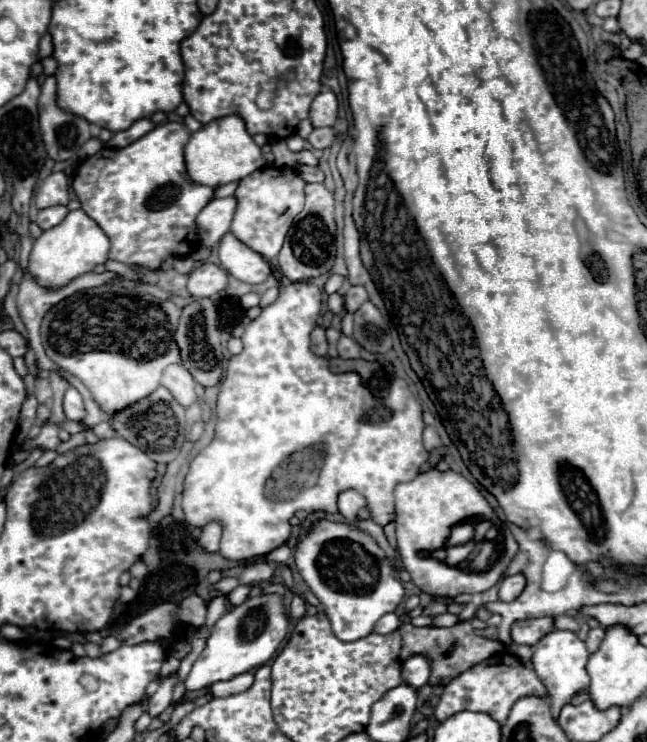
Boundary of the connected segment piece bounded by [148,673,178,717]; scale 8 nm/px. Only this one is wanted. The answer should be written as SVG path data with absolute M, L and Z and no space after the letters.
M172 673L166 679L162 679L158 691L150 697L150 705L148 705L148 715L150 717L158 717L170 705L172 691L174 691L176 683L178 683L178 673Z

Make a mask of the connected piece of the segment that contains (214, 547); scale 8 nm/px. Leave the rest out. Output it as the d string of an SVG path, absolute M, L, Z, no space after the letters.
M216 523L206 525L202 529L202 535L198 537L198 545L208 553L216 553L218 551L218 543L220 543L220 527Z

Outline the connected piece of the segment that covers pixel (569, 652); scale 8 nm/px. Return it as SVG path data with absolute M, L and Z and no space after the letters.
M550 631L534 645L532 667L548 691L554 717L558 717L558 711L562 709L562 705L570 703L570 699L578 691L588 687L588 683L590 683L590 677L586 673L588 657L590 657L590 653L588 653L584 641L580 641L578 635L572 631Z

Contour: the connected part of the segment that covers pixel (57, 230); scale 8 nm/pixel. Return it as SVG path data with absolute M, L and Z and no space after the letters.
M82 209L70 211L64 221L48 231L44 231L36 241L30 253L30 273L42 283L44 287L62 287L74 277L92 271L96 265L108 261L110 241L106 233L90 219Z

